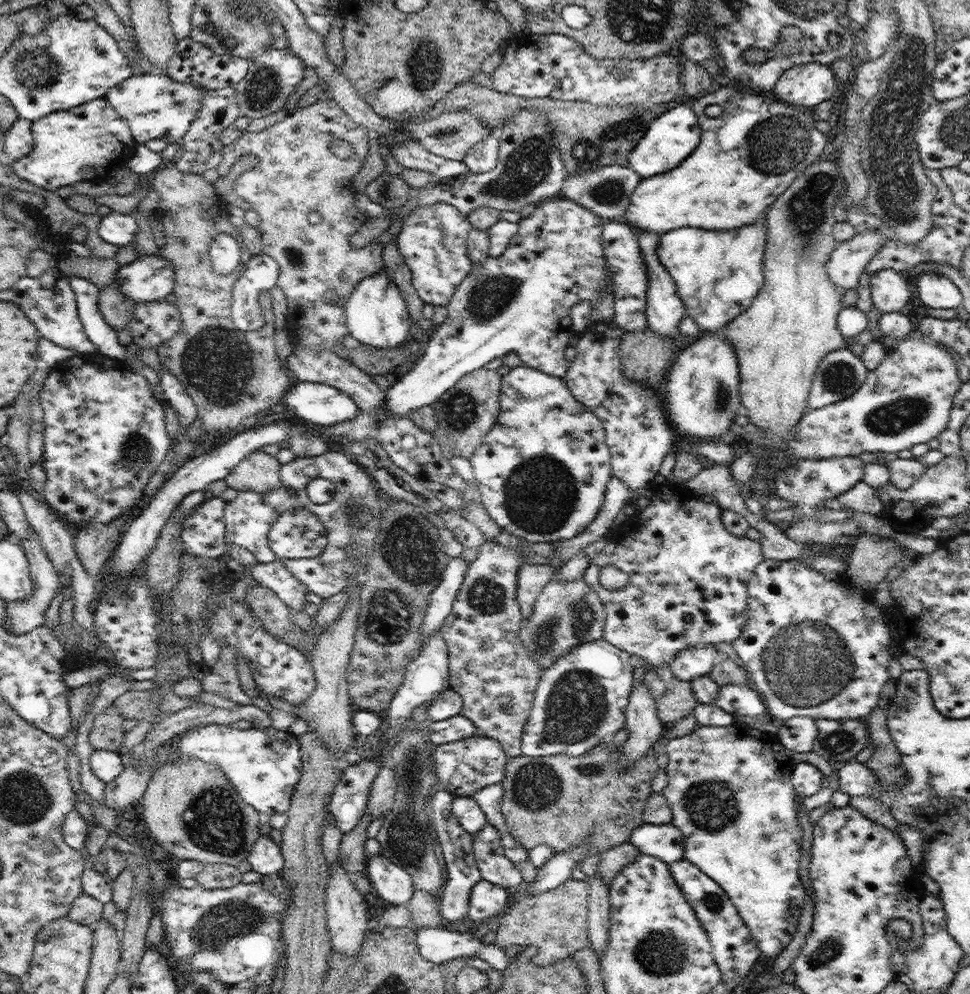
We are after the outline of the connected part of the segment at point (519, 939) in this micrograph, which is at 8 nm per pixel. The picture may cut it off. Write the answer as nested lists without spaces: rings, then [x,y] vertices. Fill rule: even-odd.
[[[530,857],[517,864],[522,875],[522,883],[517,887],[515,906],[509,910],[508,914],[501,918],[496,930],[496,944],[502,949],[514,944],[526,947],[536,947],[532,961],[543,967],[548,967],[554,962],[572,955],[576,950],[590,946],[588,940],[587,919],[589,918],[587,902],[589,899],[589,880],[577,880],[570,877],[560,883],[552,890],[538,892],[538,894],[528,894],[528,887],[536,879],[537,869]]]

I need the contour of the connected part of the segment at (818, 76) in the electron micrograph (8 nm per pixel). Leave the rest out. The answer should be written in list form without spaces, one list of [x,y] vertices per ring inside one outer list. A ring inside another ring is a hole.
[[[809,62],[785,70],[772,94],[782,102],[806,110],[830,100],[839,89],[831,66]]]

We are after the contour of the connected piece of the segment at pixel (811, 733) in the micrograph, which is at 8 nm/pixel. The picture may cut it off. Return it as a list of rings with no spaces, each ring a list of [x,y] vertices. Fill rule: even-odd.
[[[795,716],[785,720],[777,731],[780,743],[796,752],[808,752],[813,748],[813,742],[818,736],[816,719],[805,716]]]

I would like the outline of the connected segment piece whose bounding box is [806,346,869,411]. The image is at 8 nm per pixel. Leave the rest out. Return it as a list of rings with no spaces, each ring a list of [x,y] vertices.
[[[849,346],[835,350],[816,370],[806,411],[848,398],[862,386],[868,372],[863,360],[852,354]]]

